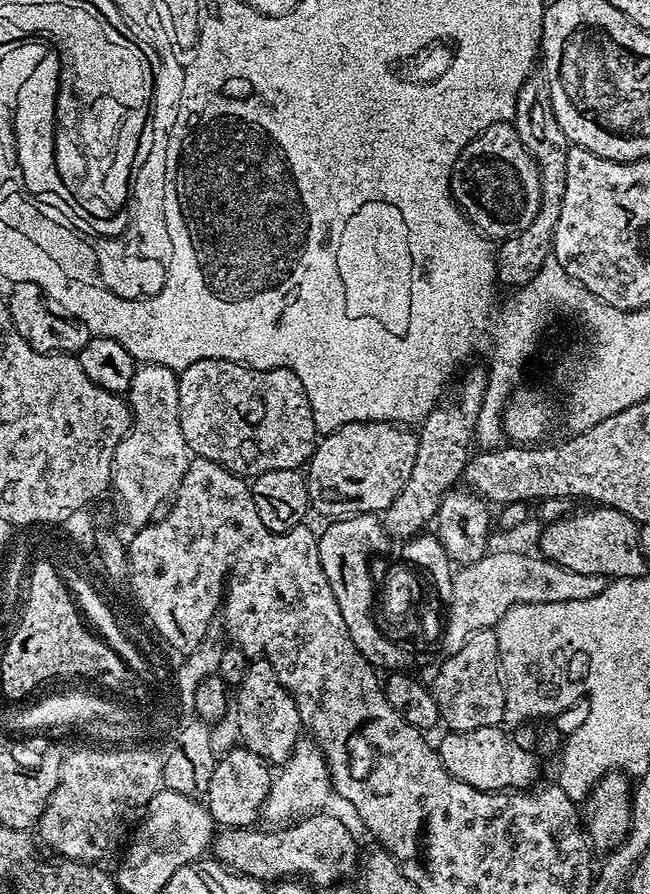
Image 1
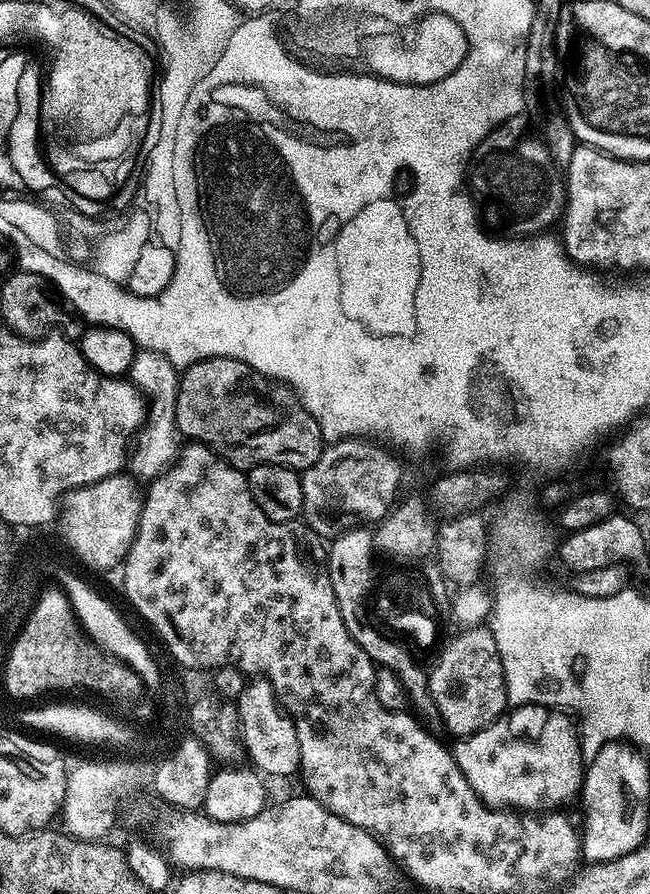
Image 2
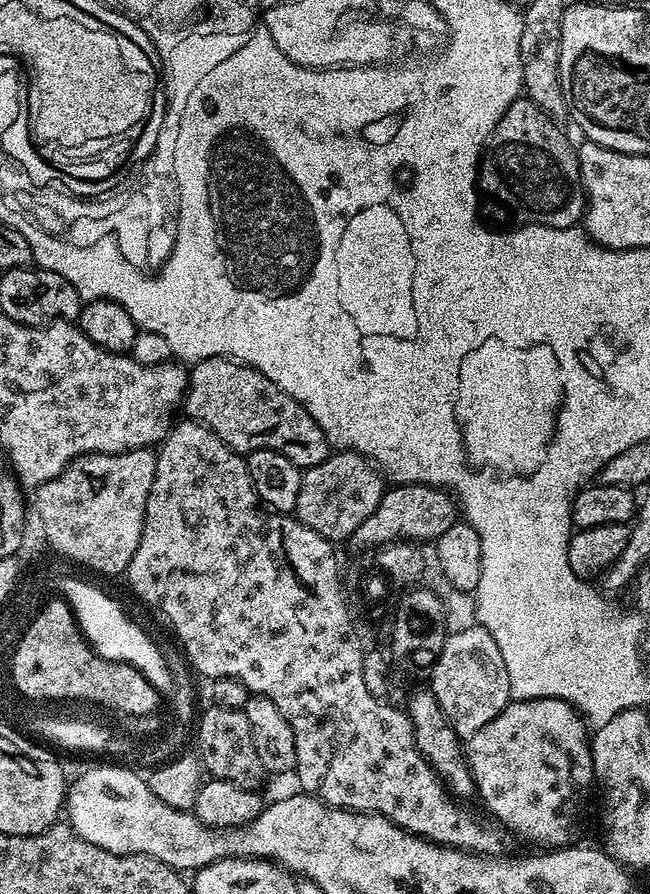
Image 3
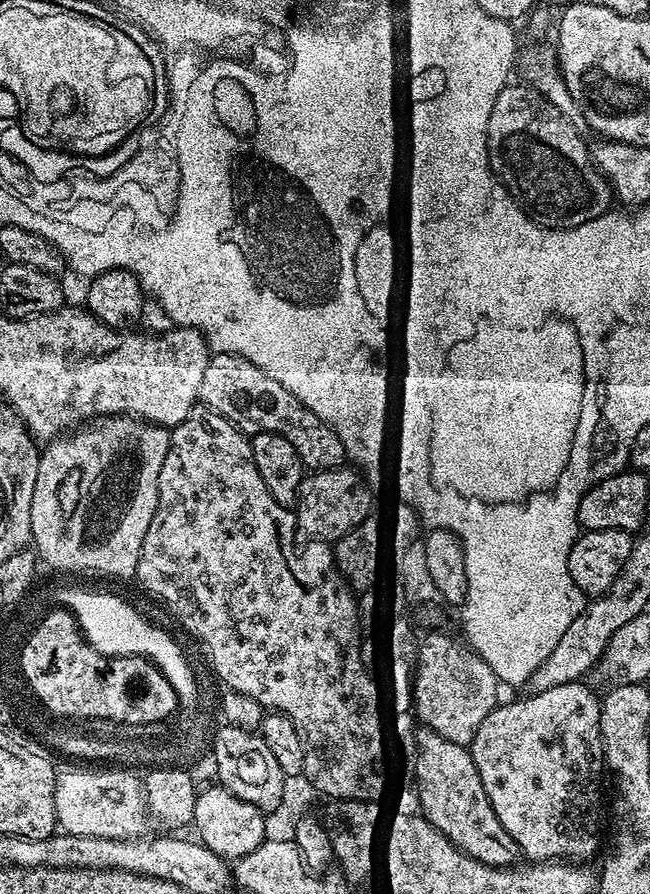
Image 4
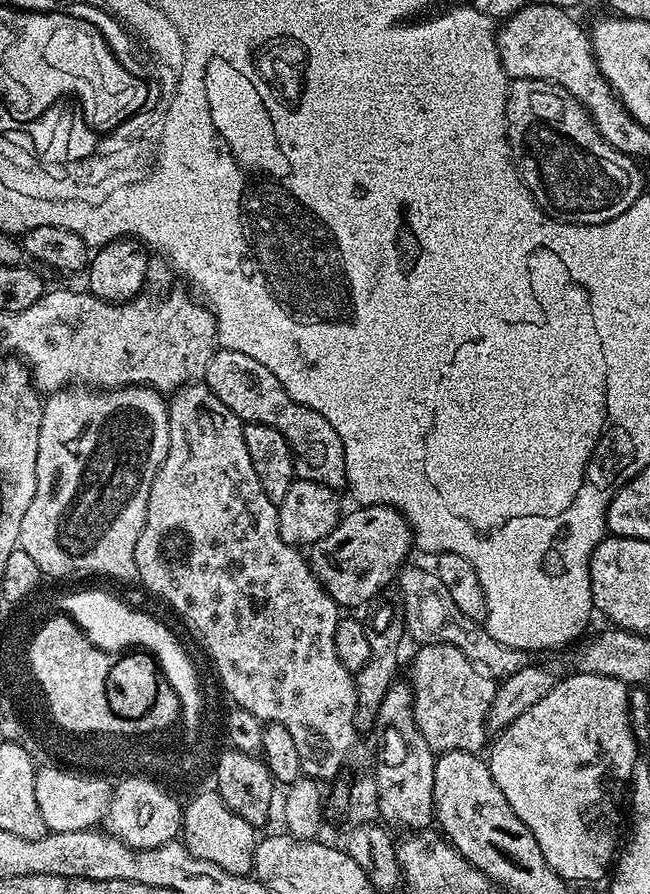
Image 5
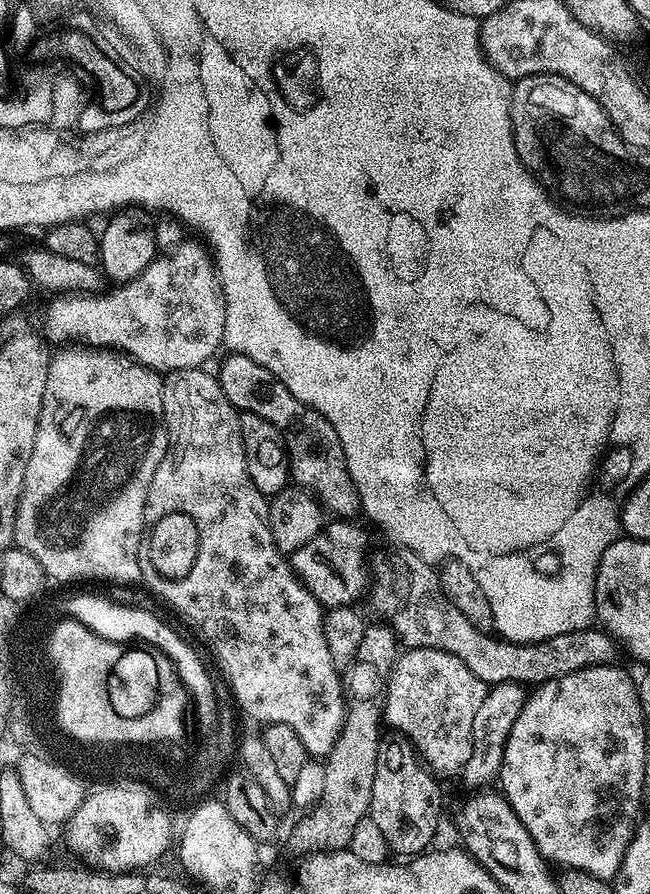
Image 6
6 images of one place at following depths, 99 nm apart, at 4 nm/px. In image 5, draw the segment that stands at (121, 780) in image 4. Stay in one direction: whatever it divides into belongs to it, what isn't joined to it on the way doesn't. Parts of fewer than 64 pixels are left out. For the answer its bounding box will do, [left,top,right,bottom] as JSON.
[34,766,112,832]

